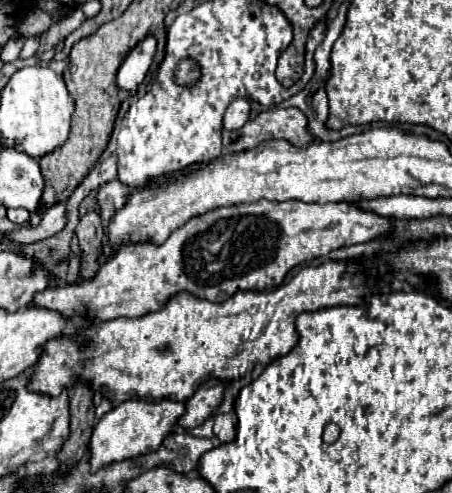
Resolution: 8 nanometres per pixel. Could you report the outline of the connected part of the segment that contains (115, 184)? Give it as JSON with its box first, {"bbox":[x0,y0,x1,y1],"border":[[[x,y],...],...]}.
{"bbox":[98,180,138,226],"border":[[[112,180],[98,190],[100,214],[104,220],[104,226],[106,226],[106,220],[110,220],[110,212],[114,212],[114,208],[122,208],[122,204],[126,202],[126,196],[130,196],[130,192],[134,192],[134,190],[138,190],[138,188],[128,188],[120,180]]]}

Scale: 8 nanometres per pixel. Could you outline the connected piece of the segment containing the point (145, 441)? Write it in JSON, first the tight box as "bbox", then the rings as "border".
{"bbox":[90,400,182,474],"border":[[[128,400],[106,412],[92,430],[90,438],[90,472],[94,474],[102,466],[122,462],[158,450],[162,440],[170,434],[178,416],[182,416],[182,402],[172,400]]]}

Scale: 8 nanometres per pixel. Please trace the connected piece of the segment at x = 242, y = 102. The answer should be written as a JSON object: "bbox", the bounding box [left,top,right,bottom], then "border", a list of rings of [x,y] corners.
{"bbox":[224,98,250,130],"border":[[[236,98],[230,102],[224,114],[224,128],[238,130],[250,118],[250,102],[246,98]]]}

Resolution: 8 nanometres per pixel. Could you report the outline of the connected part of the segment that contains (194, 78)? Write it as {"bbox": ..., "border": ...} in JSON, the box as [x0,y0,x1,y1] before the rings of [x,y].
{"bbox":[174,58,202,88],"border":[[[192,58],[180,60],[178,66],[176,66],[176,70],[174,70],[174,82],[176,82],[178,86],[186,86],[186,88],[194,86],[194,84],[200,80],[200,76],[202,76],[202,74],[200,74],[200,66],[198,66],[198,62],[192,60]]]}

